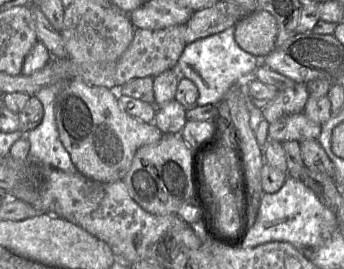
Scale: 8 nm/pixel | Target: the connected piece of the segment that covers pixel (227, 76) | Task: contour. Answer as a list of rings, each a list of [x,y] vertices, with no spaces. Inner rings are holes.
[[[235,25],[226,30],[199,40],[184,48],[174,71],[181,77],[192,80],[199,90],[197,105],[220,104],[225,101],[230,88],[240,79],[250,78],[263,58],[244,51],[236,42]]]

